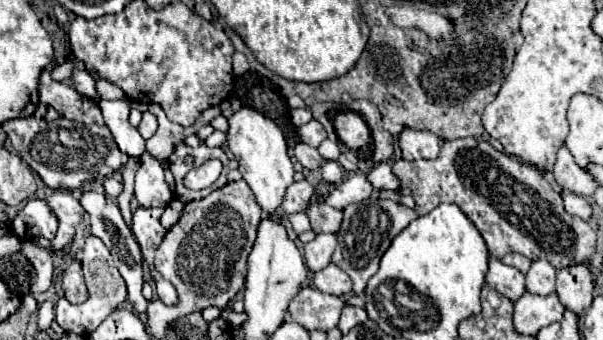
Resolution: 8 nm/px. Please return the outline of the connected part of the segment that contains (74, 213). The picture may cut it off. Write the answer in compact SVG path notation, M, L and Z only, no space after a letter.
M55 190L45 200L47 200L49 208L55 212L57 220L59 220L59 230L57 230L57 234L55 234L53 240L41 238L37 244L41 248L45 248L47 252L55 254L55 252L65 250L71 244L71 240L75 236L75 228L81 222L81 216L85 214L85 210L79 204L79 200L73 198L73 194L67 192L67 190Z

